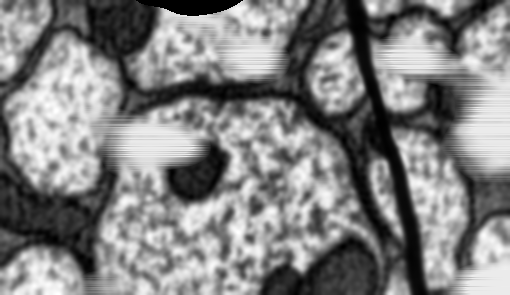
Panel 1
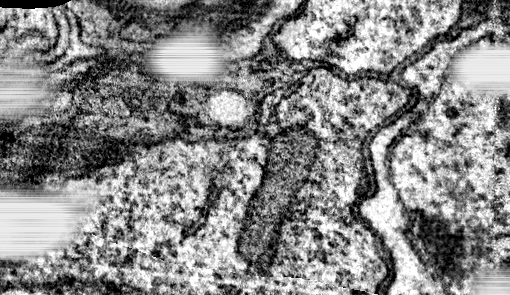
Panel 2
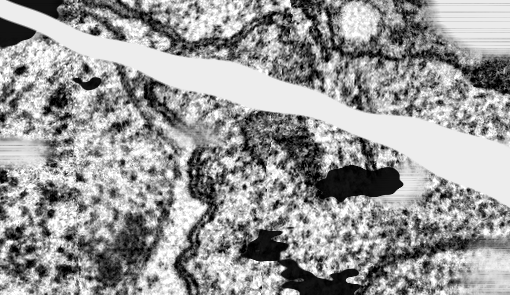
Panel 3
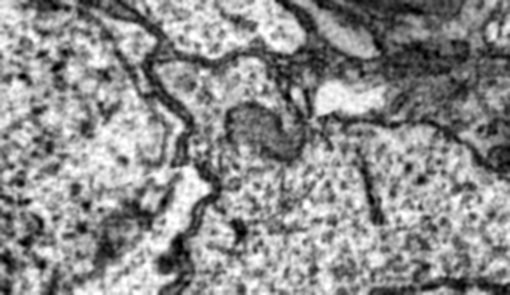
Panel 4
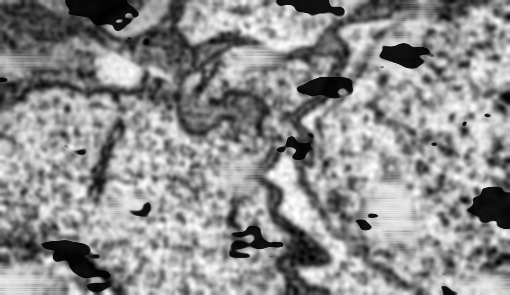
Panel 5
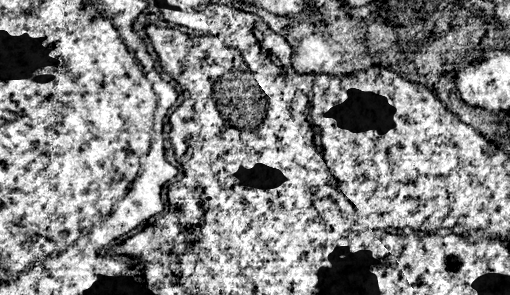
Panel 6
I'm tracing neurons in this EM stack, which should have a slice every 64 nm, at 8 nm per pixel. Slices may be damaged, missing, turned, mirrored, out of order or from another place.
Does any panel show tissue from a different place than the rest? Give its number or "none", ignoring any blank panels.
1

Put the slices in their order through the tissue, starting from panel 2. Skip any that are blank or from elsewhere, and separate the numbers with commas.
2, 3, 4, 5, 6

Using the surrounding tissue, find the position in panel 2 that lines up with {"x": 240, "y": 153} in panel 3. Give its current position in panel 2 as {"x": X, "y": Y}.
{"x": 327, "y": 159}

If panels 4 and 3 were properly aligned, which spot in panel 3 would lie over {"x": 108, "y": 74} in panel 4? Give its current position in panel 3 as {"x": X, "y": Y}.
{"x": 111, "y": 98}

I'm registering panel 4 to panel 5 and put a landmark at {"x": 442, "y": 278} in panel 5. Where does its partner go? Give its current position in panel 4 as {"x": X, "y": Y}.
{"x": 23, "y": 280}

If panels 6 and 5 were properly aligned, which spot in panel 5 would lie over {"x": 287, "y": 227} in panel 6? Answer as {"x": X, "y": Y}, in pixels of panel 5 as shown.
{"x": 151, "y": 222}

